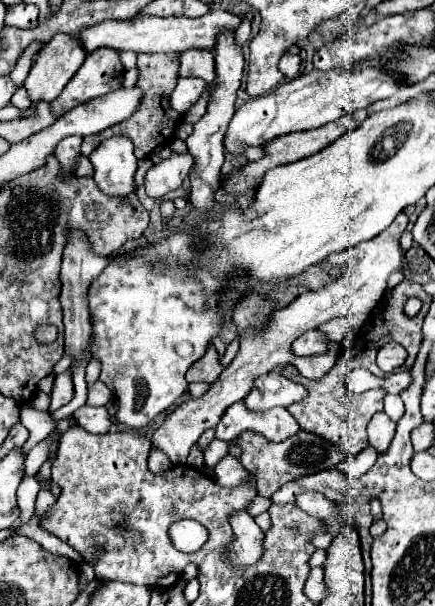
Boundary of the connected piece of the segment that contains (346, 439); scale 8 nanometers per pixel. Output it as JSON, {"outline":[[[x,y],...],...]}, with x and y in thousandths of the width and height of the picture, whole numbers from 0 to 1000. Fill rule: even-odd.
{"outline":[[[660,601],[646,611],[646,617],[655,624],[697,634],[710,644],[710,650],[697,663],[683,663],[678,670],[660,673],[669,680],[669,686],[687,696],[687,703],[697,710],[733,716],[733,719],[752,723],[756,729],[766,729],[770,736],[779,736],[779,743],[789,743],[789,752],[825,749],[834,739],[844,739],[844,700],[862,680],[880,677],[880,657],[890,650],[880,644],[848,644],[830,653],[798,653],[793,620],[807,611],[811,607],[784,607],[779,611],[779,604],[770,604],[770,611],[756,611],[738,627],[706,627],[697,620],[683,620],[683,609],[674,601]]]}

